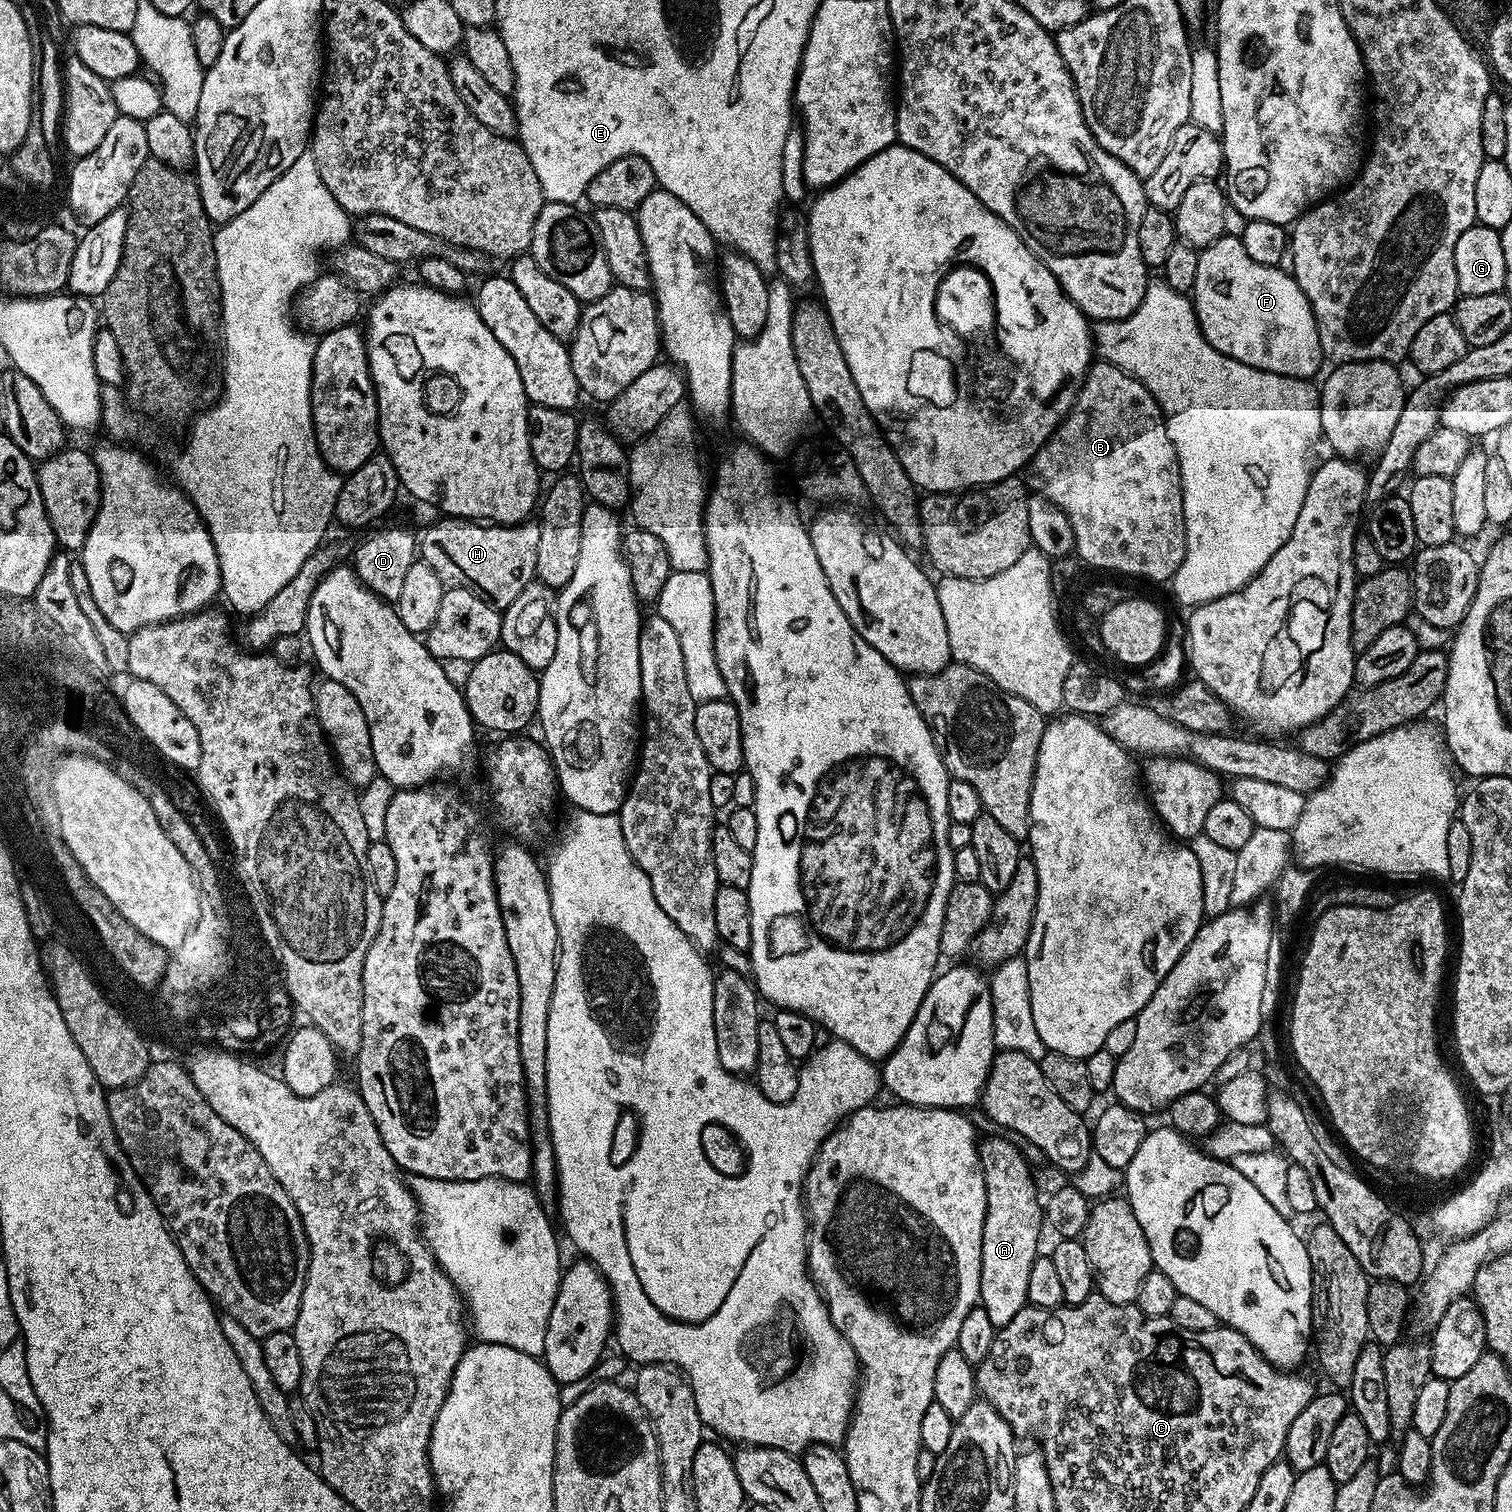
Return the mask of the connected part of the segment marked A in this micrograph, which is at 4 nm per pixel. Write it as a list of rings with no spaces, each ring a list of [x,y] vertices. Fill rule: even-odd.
[[[992,1136],[985,1144],[983,1141],[979,1145],[982,1174],[986,1182],[986,1226],[982,1226],[979,1303],[998,1330],[1028,1304],[1030,1266],[1034,1266],[1041,1251],[1040,1224],[1042,1228],[1045,1223],[1042,1196],[1036,1193],[1027,1158],[1011,1144],[1011,1139],[1000,1136]]]

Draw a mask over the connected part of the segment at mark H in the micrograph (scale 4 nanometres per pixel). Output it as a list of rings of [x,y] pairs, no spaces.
[[[440,518],[418,536],[418,556],[438,578],[442,578],[445,589],[465,588],[493,604],[498,609],[505,609],[522,594],[526,585],[536,580],[538,566],[538,534],[540,525],[535,519],[529,518],[518,524],[494,524],[491,522],[473,522],[463,518]]]

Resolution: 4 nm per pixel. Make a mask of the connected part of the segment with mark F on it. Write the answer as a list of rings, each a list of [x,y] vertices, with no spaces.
[[[1223,234],[1200,252],[1192,301],[1203,336],[1216,350],[1252,369],[1313,379],[1324,355],[1308,299],[1283,267],[1262,266],[1246,254],[1239,235]]]

